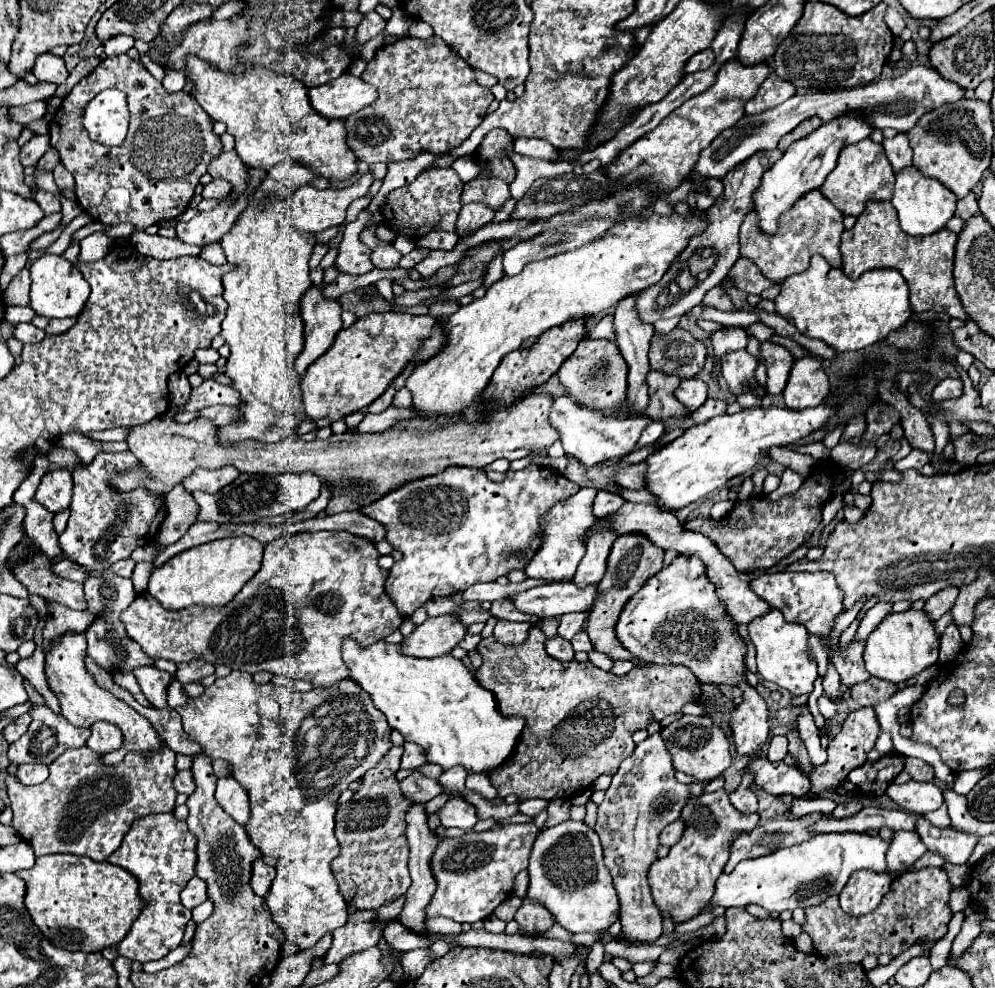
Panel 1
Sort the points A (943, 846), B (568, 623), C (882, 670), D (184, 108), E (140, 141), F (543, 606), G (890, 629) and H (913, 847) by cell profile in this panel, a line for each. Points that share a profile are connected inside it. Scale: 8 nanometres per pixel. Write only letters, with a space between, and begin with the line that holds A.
A
B
C G
D E
F
H

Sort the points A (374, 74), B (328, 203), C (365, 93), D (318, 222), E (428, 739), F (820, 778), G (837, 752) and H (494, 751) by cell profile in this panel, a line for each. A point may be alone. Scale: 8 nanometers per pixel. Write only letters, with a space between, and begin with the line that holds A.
A
B D
C
E H
F G

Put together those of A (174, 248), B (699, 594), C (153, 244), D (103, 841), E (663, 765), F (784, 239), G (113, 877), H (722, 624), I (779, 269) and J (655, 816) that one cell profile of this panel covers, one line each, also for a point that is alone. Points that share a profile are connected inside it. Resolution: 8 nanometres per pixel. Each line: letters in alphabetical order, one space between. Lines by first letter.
A C
B H
D
E J
F I
G

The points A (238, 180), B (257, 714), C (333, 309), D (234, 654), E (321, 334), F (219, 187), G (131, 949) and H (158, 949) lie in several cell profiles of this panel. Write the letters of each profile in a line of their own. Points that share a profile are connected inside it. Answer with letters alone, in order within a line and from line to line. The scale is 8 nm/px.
A
B
C E
D
F
G H

